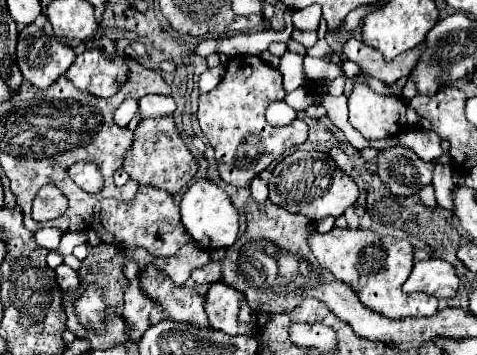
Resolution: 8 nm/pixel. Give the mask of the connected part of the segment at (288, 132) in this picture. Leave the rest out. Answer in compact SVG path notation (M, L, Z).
M251 54L229 58L223 80L207 96L199 98L197 122L215 150L217 168L225 182L233 186L249 186L251 178L263 172L281 152L307 140L309 128L303 120L293 120L289 126L281 128L275 128L265 120L267 106L283 98L285 90L281 86L281 72Z

